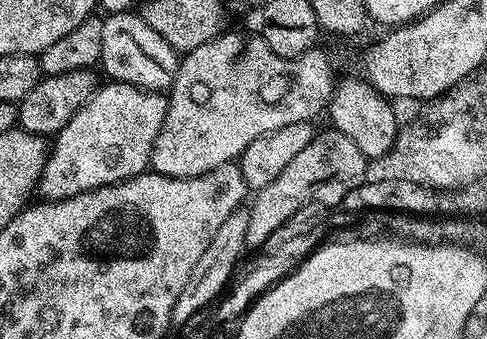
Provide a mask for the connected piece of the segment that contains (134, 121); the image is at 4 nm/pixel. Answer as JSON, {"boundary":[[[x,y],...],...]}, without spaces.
{"boundary":[[[109,81],[106,84],[106,87],[98,86],[94,90],[93,96],[52,140],[39,182],[42,200],[70,199],[79,193],[123,183],[150,170],[149,158],[169,108],[168,98],[126,83]]]}

